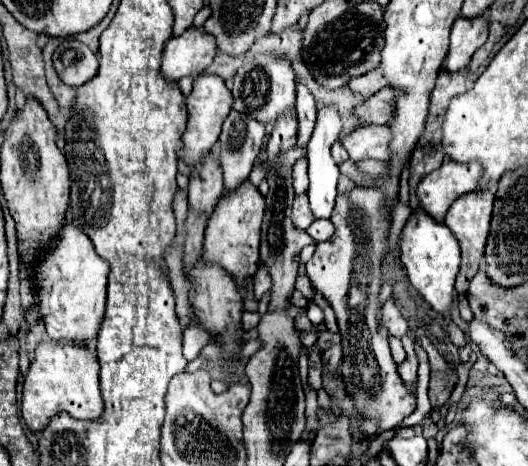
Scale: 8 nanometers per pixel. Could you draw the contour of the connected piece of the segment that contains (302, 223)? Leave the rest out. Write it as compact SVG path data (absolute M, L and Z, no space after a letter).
M306 194L296 196L294 206L292 206L292 220L296 222L296 228L300 228L300 230L306 230L316 220L314 214L312 214L312 210L310 210Z

